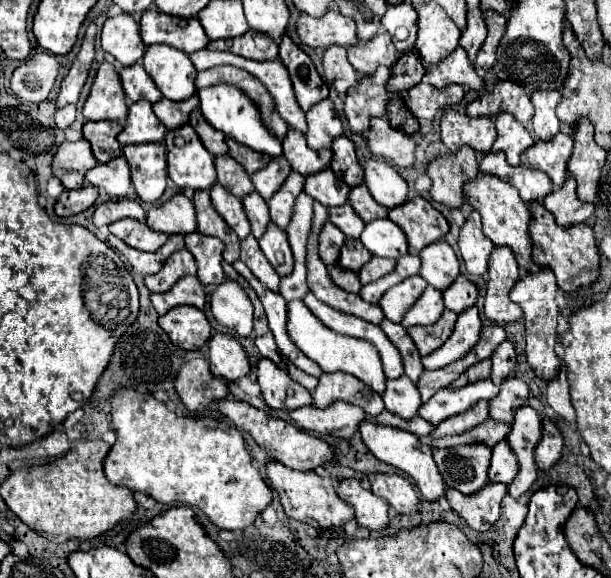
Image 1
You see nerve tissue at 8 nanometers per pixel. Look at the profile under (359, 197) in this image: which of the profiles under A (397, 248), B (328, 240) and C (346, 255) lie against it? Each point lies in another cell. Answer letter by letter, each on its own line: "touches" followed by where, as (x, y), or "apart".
A: touches (376, 218)
B: apart
C: apart

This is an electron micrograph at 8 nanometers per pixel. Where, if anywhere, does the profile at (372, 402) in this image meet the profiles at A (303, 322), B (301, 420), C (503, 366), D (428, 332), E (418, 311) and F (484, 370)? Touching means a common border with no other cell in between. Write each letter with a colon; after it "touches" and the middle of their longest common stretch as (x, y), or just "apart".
A: touches (357, 378)
B: touches (343, 402)
C: apart
D: apart
E: apart
F: apart

